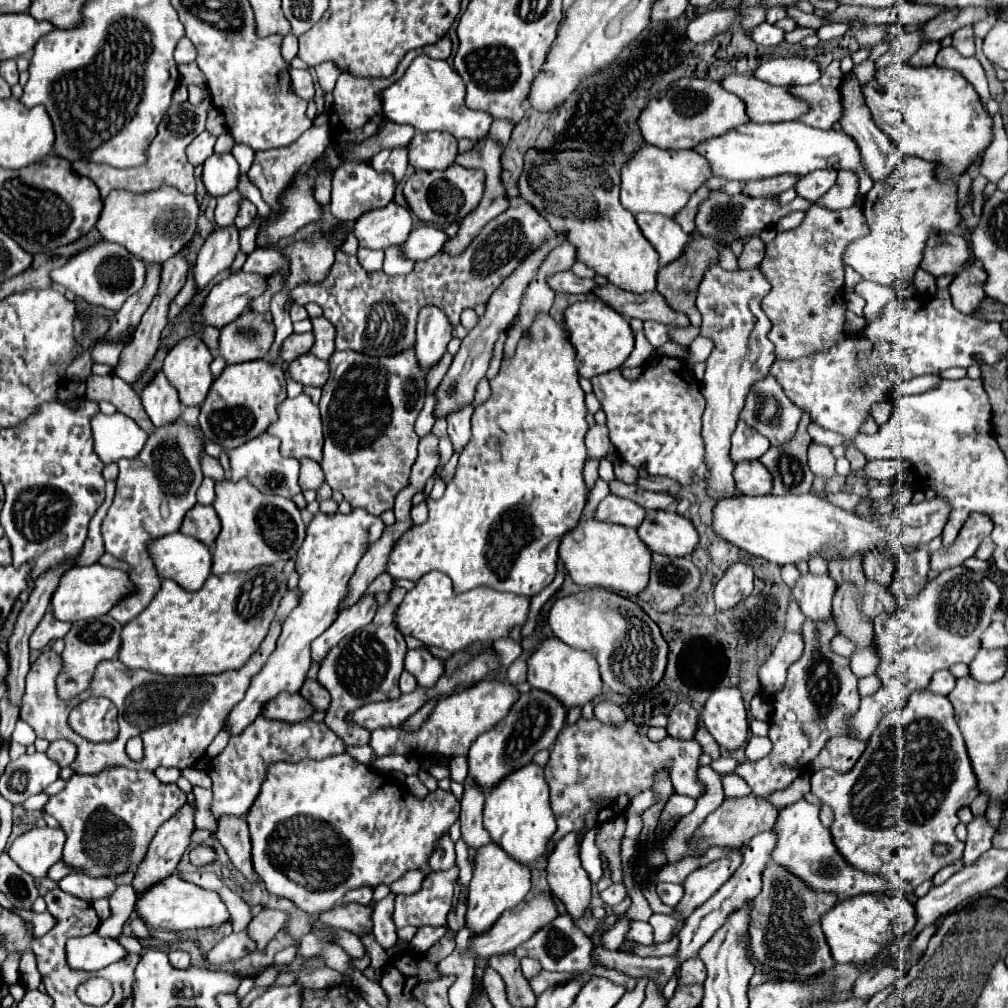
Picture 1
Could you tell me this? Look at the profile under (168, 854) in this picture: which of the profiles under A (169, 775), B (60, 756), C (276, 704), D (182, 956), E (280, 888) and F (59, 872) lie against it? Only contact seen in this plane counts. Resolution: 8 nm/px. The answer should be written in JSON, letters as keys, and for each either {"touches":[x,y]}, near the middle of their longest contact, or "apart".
{"A":"apart","B":"apart","C":"apart","D":"apart","E":"apart","F":"apart"}

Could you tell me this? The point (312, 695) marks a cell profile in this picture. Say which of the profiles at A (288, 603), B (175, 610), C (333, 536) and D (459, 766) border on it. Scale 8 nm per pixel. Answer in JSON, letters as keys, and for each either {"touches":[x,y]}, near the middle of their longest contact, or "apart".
{"A":"apart","B":"apart","C":{"touches":[302,684]},"D":"apart"}

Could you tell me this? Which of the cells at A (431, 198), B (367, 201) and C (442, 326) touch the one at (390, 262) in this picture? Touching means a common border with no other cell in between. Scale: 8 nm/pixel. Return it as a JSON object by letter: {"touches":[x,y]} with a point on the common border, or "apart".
{"A":"apart","B":"apart","C":"apart"}

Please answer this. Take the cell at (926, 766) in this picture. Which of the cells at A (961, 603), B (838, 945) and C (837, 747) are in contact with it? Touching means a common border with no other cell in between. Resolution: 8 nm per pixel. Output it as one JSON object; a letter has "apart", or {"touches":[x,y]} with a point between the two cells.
{"A":{"touches":[895,709]},"B":{"touches":[900,893]},"C":{"touches":[848,770]}}

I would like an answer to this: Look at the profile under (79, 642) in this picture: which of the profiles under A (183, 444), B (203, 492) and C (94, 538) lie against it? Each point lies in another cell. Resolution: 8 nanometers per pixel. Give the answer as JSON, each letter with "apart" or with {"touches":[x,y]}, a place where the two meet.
{"A":{"touches":[115,619]},"B":"apart","C":"apart"}

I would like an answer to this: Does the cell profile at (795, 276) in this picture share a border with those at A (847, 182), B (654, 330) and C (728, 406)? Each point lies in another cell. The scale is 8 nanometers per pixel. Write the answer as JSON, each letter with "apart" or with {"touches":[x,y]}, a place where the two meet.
{"A":{"touches":[834,209]},"B":"apart","C":{"touches":[766,313]}}

